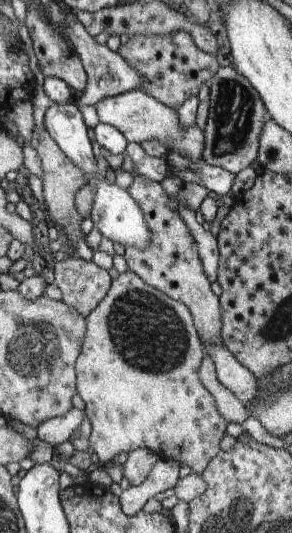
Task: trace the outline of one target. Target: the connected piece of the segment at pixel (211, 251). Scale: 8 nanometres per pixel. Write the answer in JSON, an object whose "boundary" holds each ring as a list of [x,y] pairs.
{"boundary":[[[179,202],[177,210],[190,229],[193,239],[197,242],[199,257],[201,258],[205,275],[211,283],[215,282],[218,276],[218,263],[220,260],[218,239],[197,222],[195,218],[196,211],[185,202]]]}

